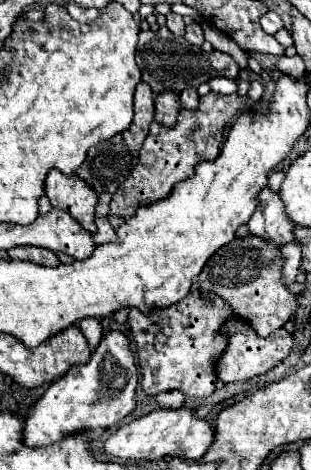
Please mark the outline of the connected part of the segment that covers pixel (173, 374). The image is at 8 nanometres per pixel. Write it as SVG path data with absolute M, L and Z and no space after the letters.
M193 289L185 299L177 301L177 305L171 305L169 309L155 311L153 315L143 315L141 311L129 311L127 323L131 337L135 341L135 353L141 365L141 387L147 395L157 395L161 391L183 391L189 397L209 397L217 387L215 377L215 359L221 357L225 349L225 337L221 337L219 327L229 319L231 311L225 301L219 301L213 297L213 301L207 301Z

